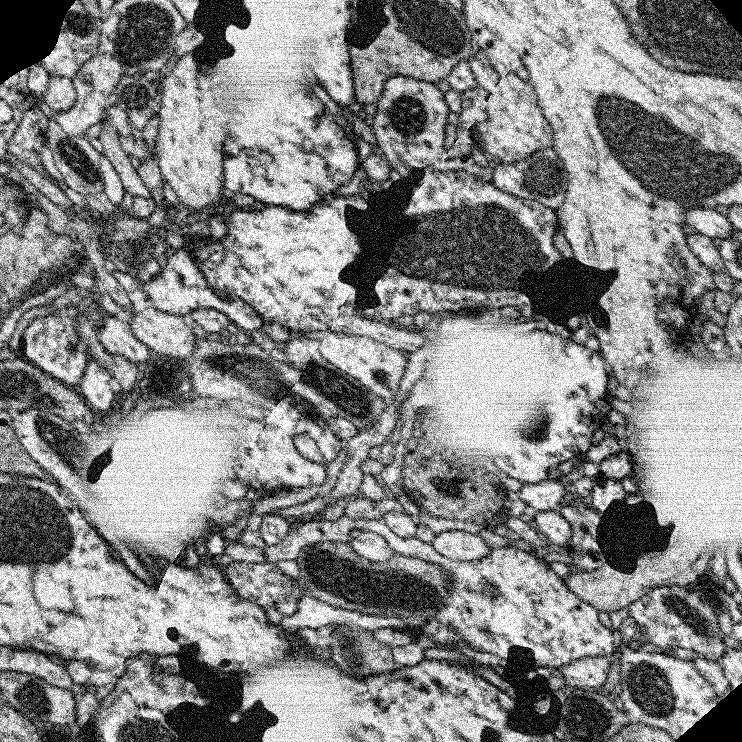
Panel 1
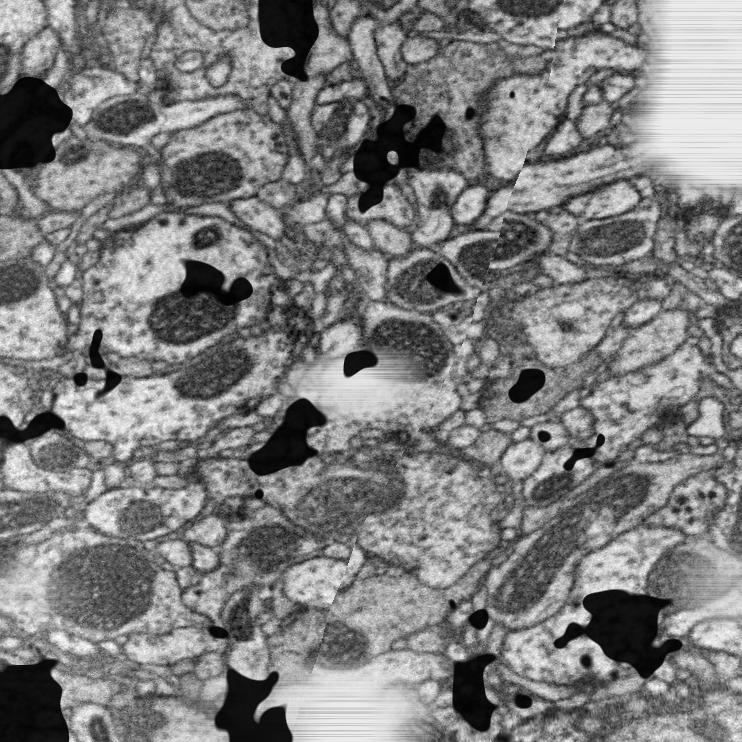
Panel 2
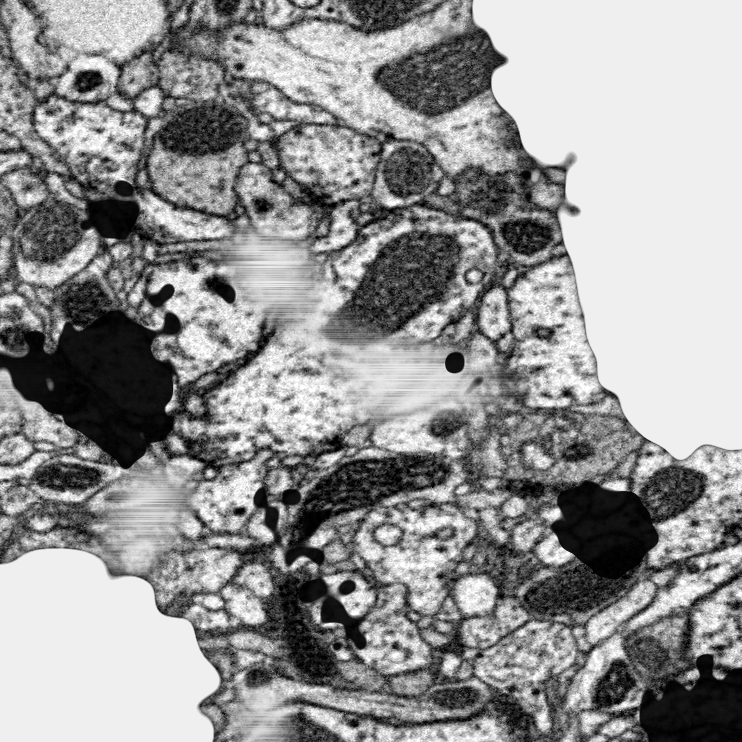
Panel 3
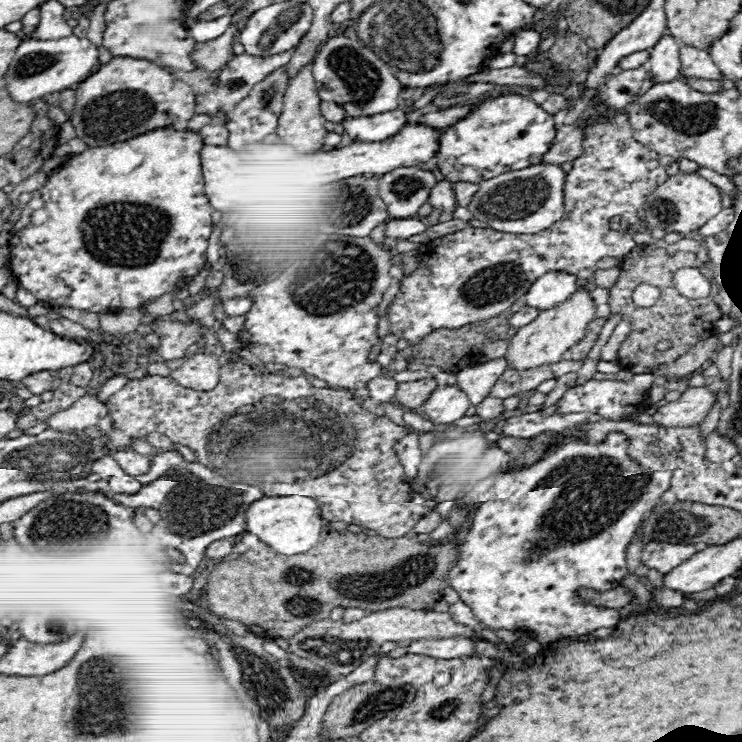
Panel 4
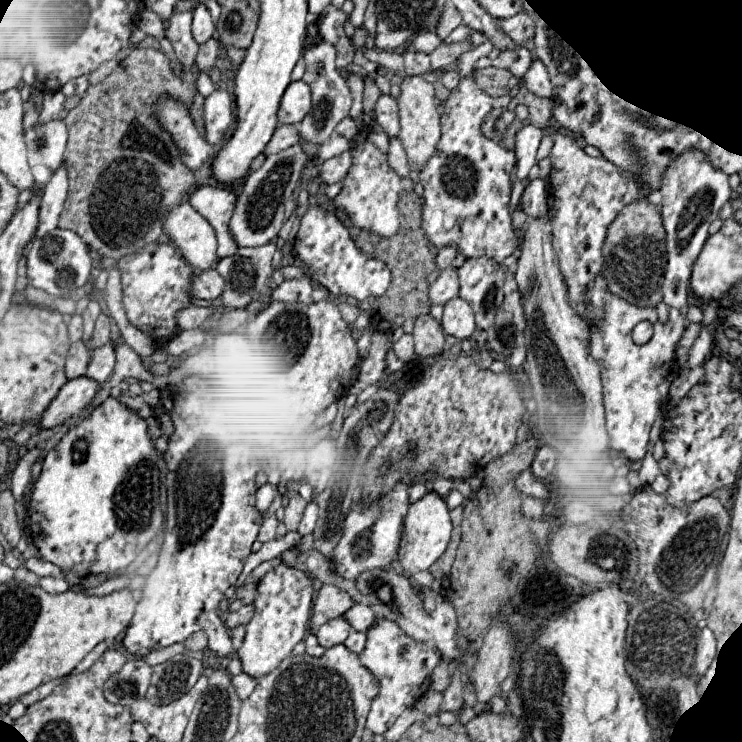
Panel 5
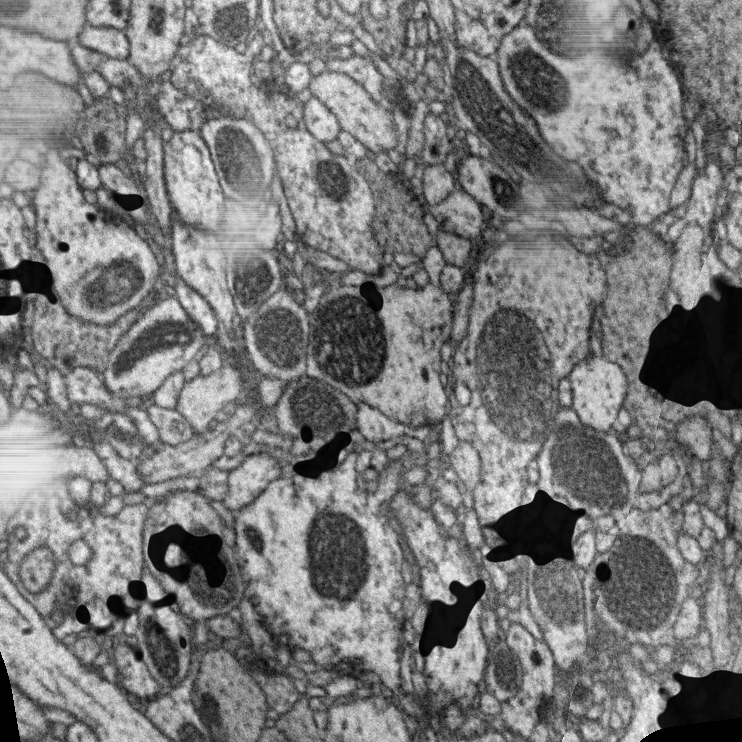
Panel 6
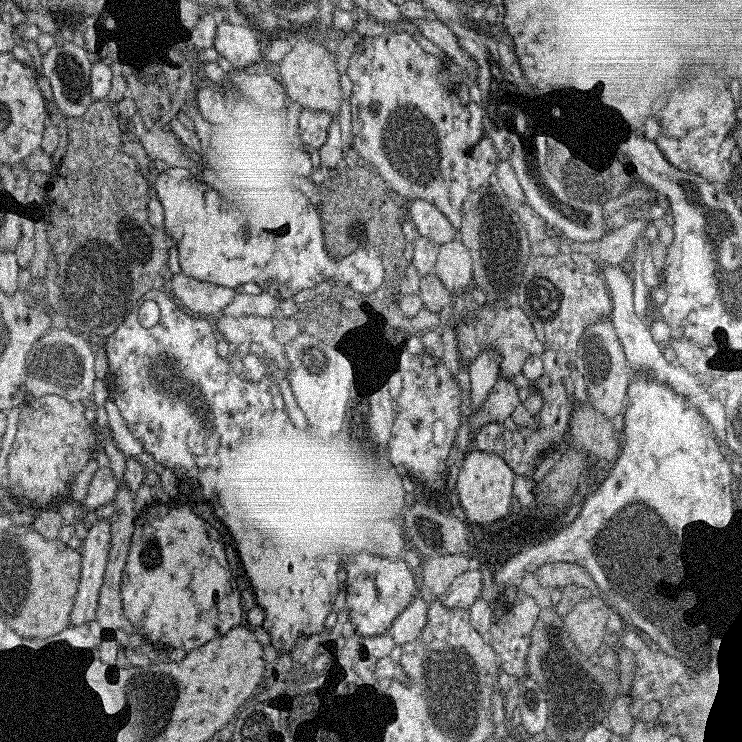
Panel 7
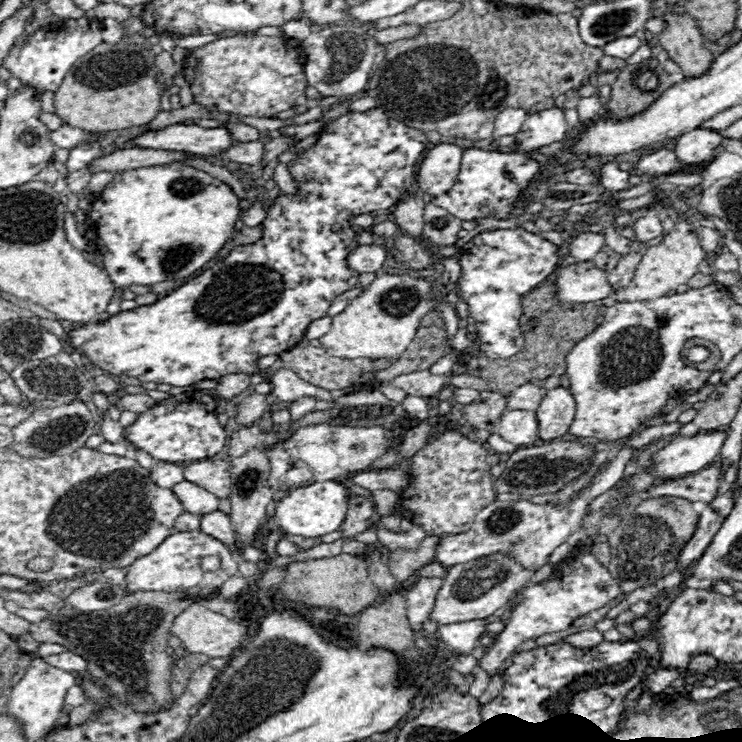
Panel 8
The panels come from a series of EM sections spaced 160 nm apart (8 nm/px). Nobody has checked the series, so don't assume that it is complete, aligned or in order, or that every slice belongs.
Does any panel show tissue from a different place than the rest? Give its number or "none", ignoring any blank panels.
none

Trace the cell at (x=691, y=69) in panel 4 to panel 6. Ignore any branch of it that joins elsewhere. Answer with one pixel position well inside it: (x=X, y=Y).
(x=108, y=5)

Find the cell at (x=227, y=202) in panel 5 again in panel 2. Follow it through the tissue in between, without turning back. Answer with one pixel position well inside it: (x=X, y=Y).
(x=471, y=204)

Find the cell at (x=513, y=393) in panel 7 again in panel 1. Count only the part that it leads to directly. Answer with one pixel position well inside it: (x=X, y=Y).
(x=266, y=462)

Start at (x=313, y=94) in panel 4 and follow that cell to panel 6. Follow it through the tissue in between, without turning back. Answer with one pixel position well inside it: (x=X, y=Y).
(x=201, y=397)

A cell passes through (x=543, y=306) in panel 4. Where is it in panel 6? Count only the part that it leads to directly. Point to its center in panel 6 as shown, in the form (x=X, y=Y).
(x=321, y=121)

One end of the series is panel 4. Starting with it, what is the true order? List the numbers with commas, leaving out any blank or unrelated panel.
4, 6, 2, 5, 8, 7, 3, 1

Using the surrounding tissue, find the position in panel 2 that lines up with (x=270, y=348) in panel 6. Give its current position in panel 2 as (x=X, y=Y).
(x=406, y=269)

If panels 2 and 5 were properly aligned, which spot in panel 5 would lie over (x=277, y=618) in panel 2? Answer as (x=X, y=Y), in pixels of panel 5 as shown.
(x=435, y=593)

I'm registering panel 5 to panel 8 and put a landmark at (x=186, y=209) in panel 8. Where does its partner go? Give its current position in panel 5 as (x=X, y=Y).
(x=99, y=472)

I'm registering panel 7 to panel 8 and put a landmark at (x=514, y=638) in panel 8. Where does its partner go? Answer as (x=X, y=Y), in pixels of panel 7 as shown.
(x=658, y=318)

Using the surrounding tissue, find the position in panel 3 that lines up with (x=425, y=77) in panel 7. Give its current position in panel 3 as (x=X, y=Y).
(x=736, y=495)

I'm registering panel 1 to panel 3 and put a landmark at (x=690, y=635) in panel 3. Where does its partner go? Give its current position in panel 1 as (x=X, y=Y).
(x=394, y=696)

